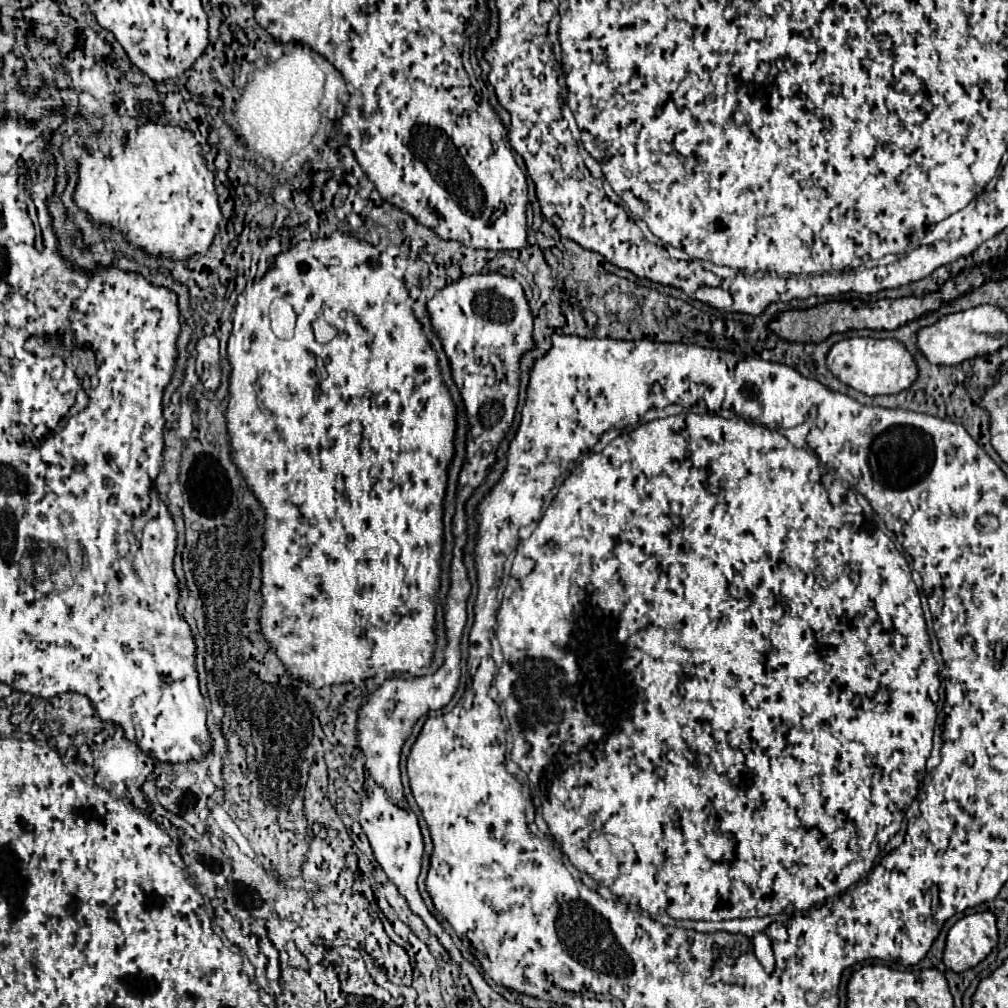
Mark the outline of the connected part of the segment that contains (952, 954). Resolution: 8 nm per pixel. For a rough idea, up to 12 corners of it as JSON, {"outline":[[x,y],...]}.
{"outline":[[968,914],[950,928],[942,962],[964,972],[996,942],[996,916]]}

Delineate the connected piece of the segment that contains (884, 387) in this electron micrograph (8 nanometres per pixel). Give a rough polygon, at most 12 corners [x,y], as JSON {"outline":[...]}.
{"outline":[[844,338],[828,370],[868,396],[898,394],[918,376],[892,340]]}

